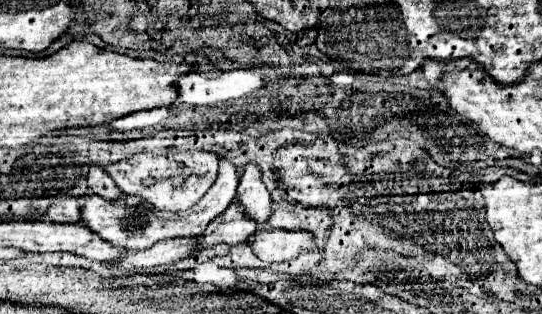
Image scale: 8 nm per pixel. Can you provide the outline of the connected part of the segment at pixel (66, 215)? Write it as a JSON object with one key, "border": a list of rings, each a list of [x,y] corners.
{"border":[[[57,198],[57,204],[53,204],[47,210],[47,218],[49,222],[57,222],[57,224],[77,224],[81,220],[81,198]]]}

